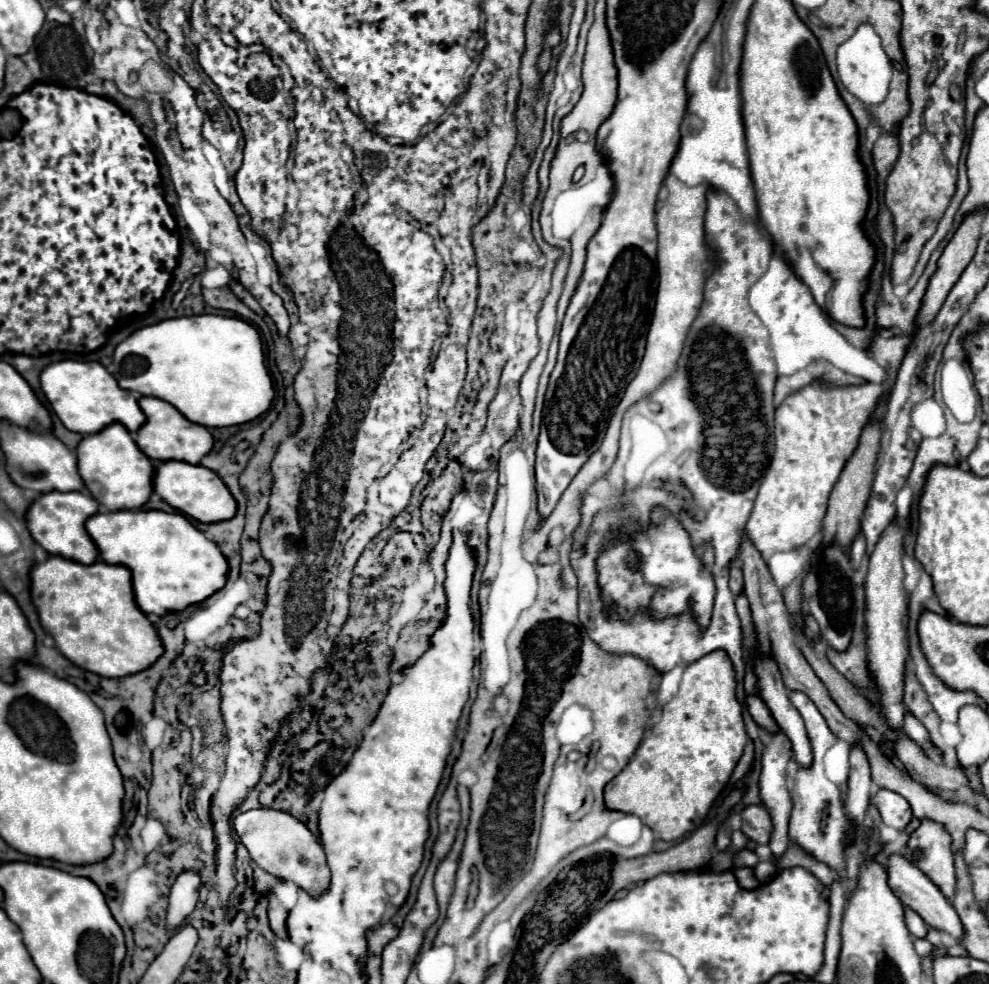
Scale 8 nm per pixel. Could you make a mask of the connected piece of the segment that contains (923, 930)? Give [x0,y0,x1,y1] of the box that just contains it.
[906,909,928,937]

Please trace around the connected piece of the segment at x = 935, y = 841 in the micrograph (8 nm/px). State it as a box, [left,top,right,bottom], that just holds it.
[904,819,956,899]

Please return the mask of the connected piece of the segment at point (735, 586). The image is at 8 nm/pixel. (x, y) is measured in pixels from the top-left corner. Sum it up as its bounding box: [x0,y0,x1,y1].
[730,561,742,595]

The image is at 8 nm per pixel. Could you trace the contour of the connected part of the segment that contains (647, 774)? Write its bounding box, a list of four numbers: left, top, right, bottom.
[606,649,748,841]

